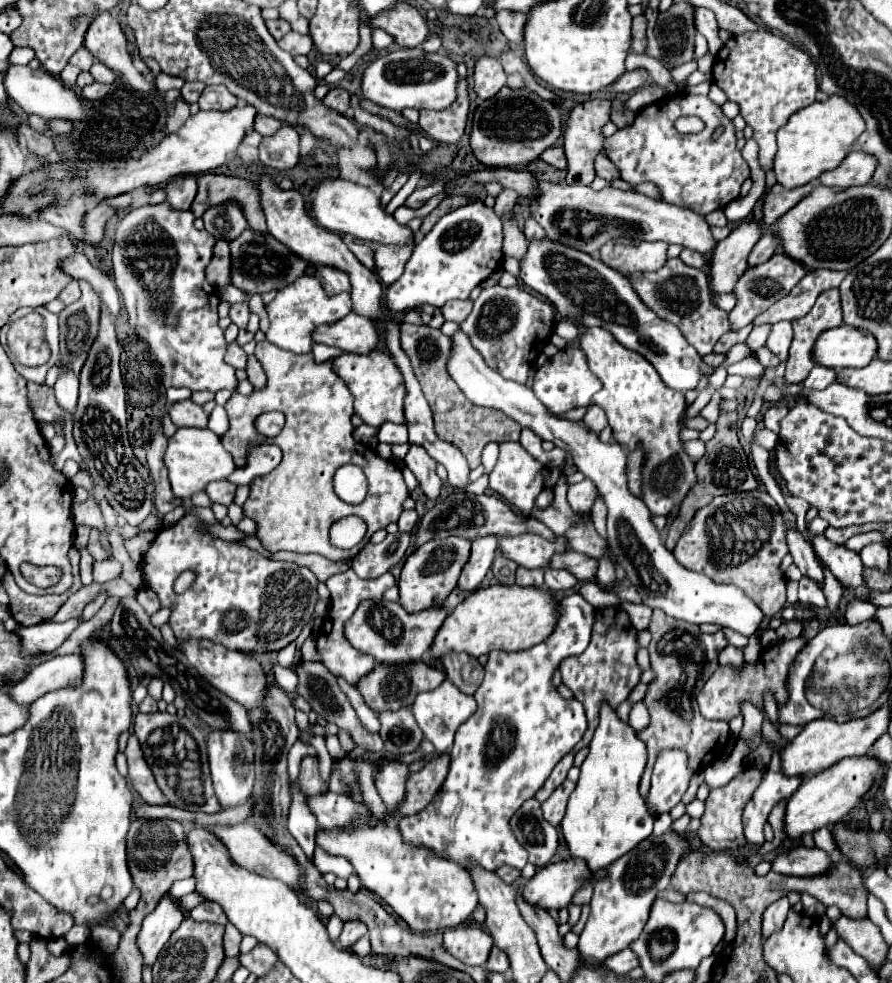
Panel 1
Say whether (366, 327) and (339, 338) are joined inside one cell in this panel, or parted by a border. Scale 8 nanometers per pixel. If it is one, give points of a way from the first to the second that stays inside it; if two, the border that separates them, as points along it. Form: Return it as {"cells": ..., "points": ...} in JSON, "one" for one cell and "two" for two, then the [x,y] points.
{"cells":"one","points":[[359,339]]}

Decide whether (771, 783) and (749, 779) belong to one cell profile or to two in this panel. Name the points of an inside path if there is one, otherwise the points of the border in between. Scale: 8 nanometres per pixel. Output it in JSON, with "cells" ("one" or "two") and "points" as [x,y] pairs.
{"cells":"two","points":[[748,845],[743,831],[743,811],[747,801],[753,796],[755,789],[759,786],[760,780],[763,778],[763,772]]}

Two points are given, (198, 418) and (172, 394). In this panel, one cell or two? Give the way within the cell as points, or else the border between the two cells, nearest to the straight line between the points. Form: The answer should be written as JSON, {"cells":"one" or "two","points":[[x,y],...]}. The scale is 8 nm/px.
{"cells":"two","points":[[169,407],[171,405],[174,405],[175,403],[179,403],[179,401],[186,401],[187,399],[191,398]]}

